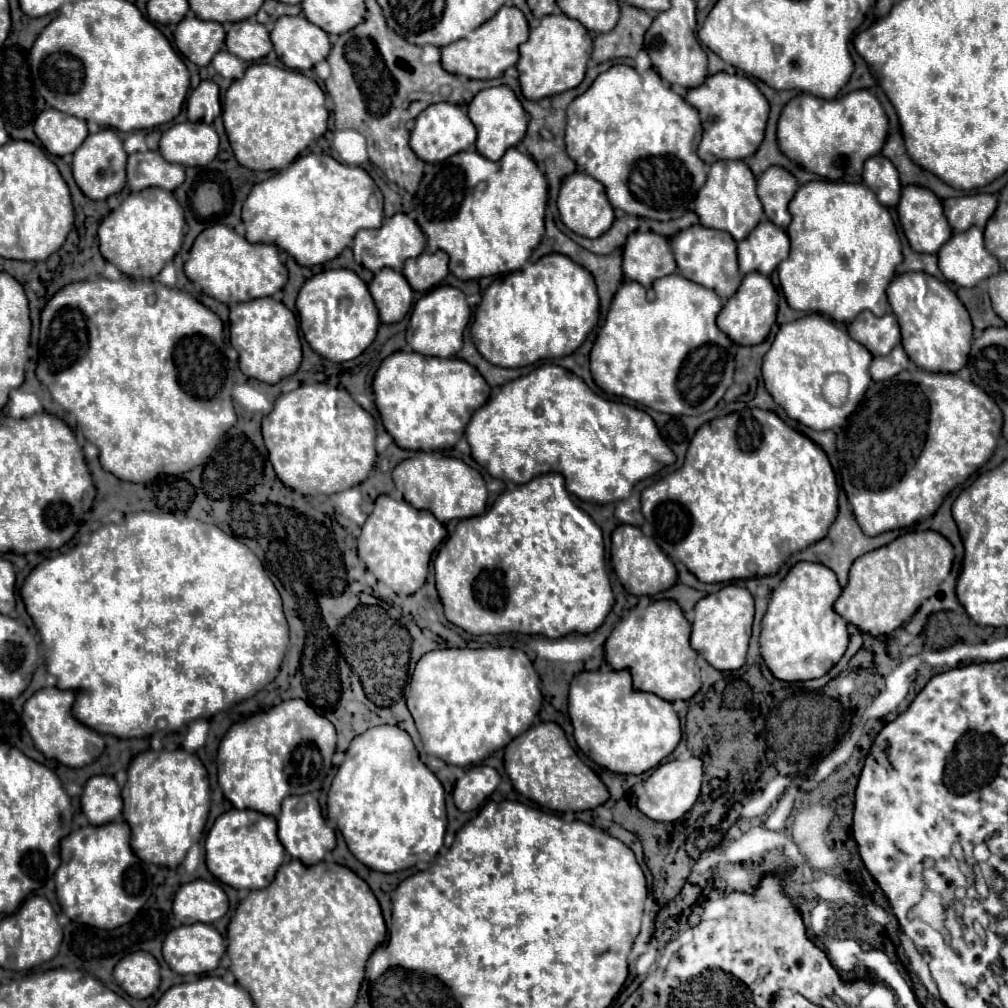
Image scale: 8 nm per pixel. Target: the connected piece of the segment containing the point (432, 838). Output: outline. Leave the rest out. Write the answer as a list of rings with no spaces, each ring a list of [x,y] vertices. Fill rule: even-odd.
[[[394,725],[372,727],[354,737],[328,793],[328,817],[342,831],[352,855],[382,873],[410,867],[412,857],[434,857],[448,823],[442,783],[420,761],[410,735]]]

